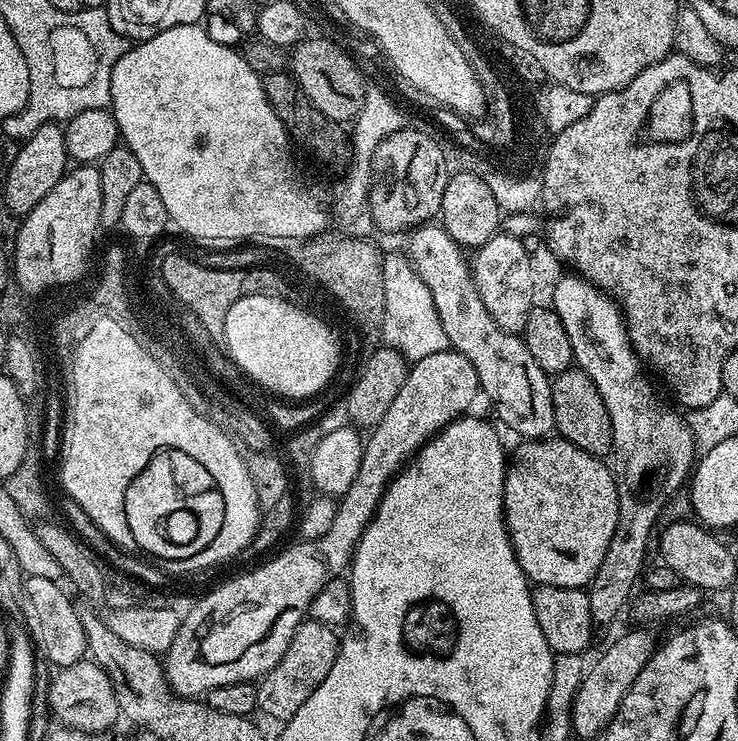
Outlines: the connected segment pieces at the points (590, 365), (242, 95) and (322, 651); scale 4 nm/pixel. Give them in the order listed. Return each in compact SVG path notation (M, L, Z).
M573 274L562 277L553 286L550 304L556 309L558 318L562 318L562 326L566 326L575 367L581 368L592 379L594 386L598 386L598 394L602 394L602 402L606 402L606 410L610 410L610 426L614 430L611 455L616 456L614 475L618 490L618 526L614 530L614 538L610 538L606 558L602 558L602 566L598 566L598 574L594 574L591 584L586 588L593 625L600 626L610 623L627 604L629 607L637 591L636 580L638 584L645 571L644 559L648 556L648 543L651 540L653 543L654 529L661 523L660 515L663 514L668 499L683 484L685 487L693 471L698 449L695 435L688 429L687 419L660 405L660 396L656 393L655 386L648 381L649 373L632 347L628 326L624 323L624 313L613 297L583 276Z
M200 24L174 26L170 30L162 30L162 34L154 34L154 38L133 43L128 51L122 54L122 58L118 58L110 78L112 95L110 111L112 117L116 119L123 147L130 149L134 158L138 158L138 166L142 166L144 179L151 182L154 190L158 190L162 202L166 205L169 221L175 227L177 224L186 235L193 236L191 238L193 241L218 242L222 238L229 239L232 234L252 235L252 232L292 234L297 241L309 240L314 237L314 226L318 226L318 217L314 214L314 201L306 198L304 191L298 190L298 185L295 183L296 176L292 176L292 164L288 164L284 136L280 136L284 131L285 121L278 118L274 106L267 100L262 76L247 65L239 51L235 52L234 49L219 44L211 35L215 36L207 27Z
M306 618L294 630L294 638L290 638L290 646L286 646L286 654L274 666L274 670L261 676L256 684L256 707L265 712L272 720L287 722L291 716L298 714L298 706L322 686L326 674L330 674L330 666L334 666L334 658L340 649L341 637L336 636L337 629L330 624Z

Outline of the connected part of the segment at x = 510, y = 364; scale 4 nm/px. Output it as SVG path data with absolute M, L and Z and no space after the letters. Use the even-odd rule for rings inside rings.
M432 222L411 229L407 236L408 261L418 278L426 282L430 298L434 298L434 310L438 310L438 318L442 318L442 330L446 330L449 345L470 358L480 375L481 393L496 403L501 422L513 428L524 440L551 437L556 427L551 379L541 370L538 362L530 358L530 350L526 350L523 339L515 331L498 326L498 322L490 318L490 310L486 310L486 302L482 302L472 277L465 249L452 241L443 226Z

